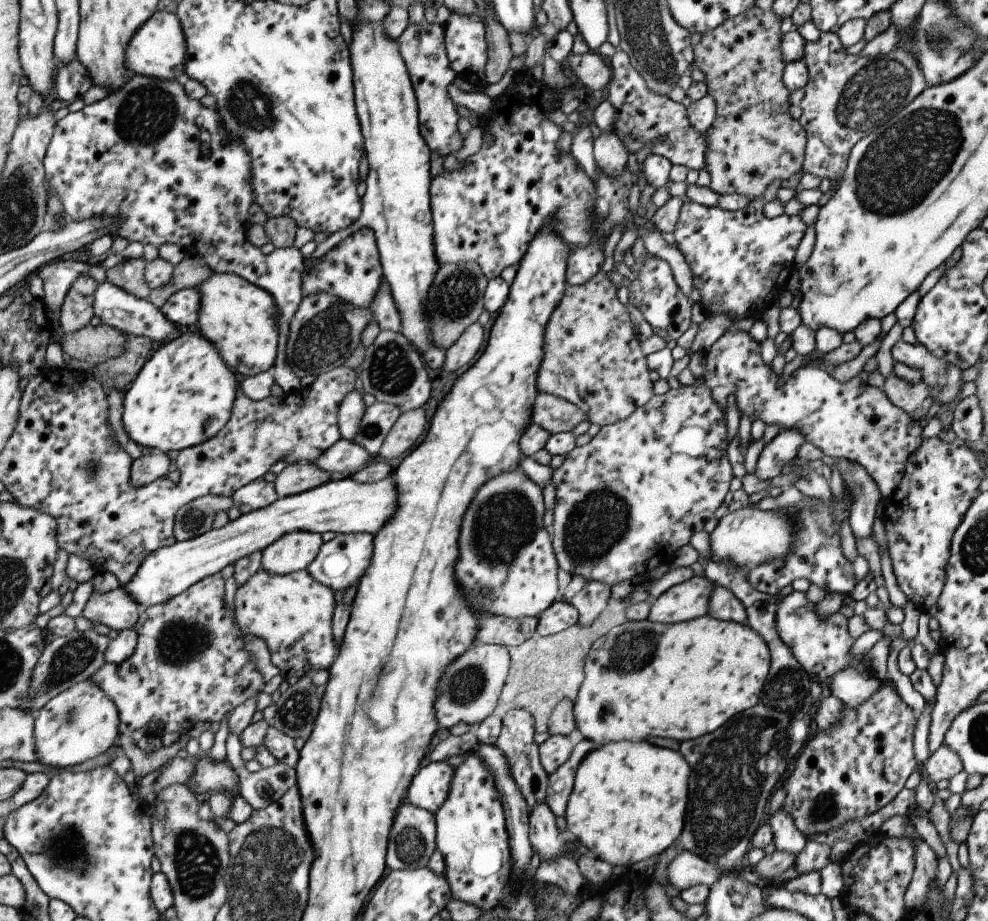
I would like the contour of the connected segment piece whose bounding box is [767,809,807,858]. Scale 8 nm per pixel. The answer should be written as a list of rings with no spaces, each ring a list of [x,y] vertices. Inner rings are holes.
[[[778,809],[767,817],[767,824],[773,836],[775,850],[789,852],[793,854],[793,858],[797,858],[797,854],[806,846],[807,838],[799,833],[791,818],[785,816],[783,810]]]

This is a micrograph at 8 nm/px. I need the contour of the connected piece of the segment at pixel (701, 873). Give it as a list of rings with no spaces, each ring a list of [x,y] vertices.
[[[681,850],[666,866],[666,881],[669,886],[681,891],[694,885],[709,887],[723,874],[717,864],[705,862],[700,856]]]

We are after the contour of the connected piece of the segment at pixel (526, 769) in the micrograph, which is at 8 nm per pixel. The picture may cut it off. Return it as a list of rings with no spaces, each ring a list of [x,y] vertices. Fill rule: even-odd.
[[[509,710],[501,719],[500,734],[494,743],[499,748],[499,752],[503,754],[507,766],[509,766],[511,780],[515,782],[515,788],[523,796],[527,810],[531,810],[540,799],[543,799],[543,796],[546,795],[548,782],[548,776],[543,771],[538,758],[538,745],[533,741],[534,728],[534,720],[531,714],[528,714],[525,710]]]

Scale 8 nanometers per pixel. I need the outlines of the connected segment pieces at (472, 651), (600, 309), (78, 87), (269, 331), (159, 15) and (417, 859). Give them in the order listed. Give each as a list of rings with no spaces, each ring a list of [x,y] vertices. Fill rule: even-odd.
[[[473,643],[463,654],[459,654],[455,660],[451,660],[445,670],[443,676],[437,682],[437,698],[433,702],[433,710],[435,710],[435,720],[437,720],[438,728],[450,729],[459,722],[465,723],[470,730],[481,724],[487,716],[490,716],[497,703],[497,698],[501,693],[507,672],[509,669],[509,656],[507,647],[504,645],[485,645],[481,643]]]
[[[601,270],[593,278],[589,278],[589,282],[585,284],[565,287],[561,301],[555,306],[555,309],[551,312],[545,324],[545,328],[543,328],[543,358],[541,358],[539,368],[537,368],[537,374],[535,374],[535,388],[537,388],[538,393],[551,394],[577,406],[587,416],[589,423],[599,425],[599,427],[624,420],[635,408],[643,406],[653,396],[653,384],[648,377],[650,369],[647,366],[646,357],[641,352],[640,342],[636,339],[635,332],[633,332],[626,308],[617,299],[616,289],[617,286],[612,284]]]
[[[79,58],[65,64],[59,62],[56,71],[55,97],[67,102],[73,102],[76,98],[82,98],[83,94],[94,86],[93,78],[89,70],[83,66]]]
[[[212,272],[196,288],[201,294],[197,331],[219,350],[227,367],[245,377],[272,370],[277,356],[278,324],[271,296],[232,273]]]
[[[160,11],[151,14],[134,37],[127,42],[126,54],[123,54],[123,64],[134,75],[149,76],[160,80],[183,81],[183,64],[185,64],[185,38],[177,18],[173,12]]]
[[[401,804],[399,812],[393,818],[391,830],[389,830],[389,840],[387,840],[387,856],[385,856],[385,866],[389,870],[404,870],[405,868],[424,868],[428,864],[429,856],[435,850],[435,822],[434,814],[430,814],[413,804]]]

